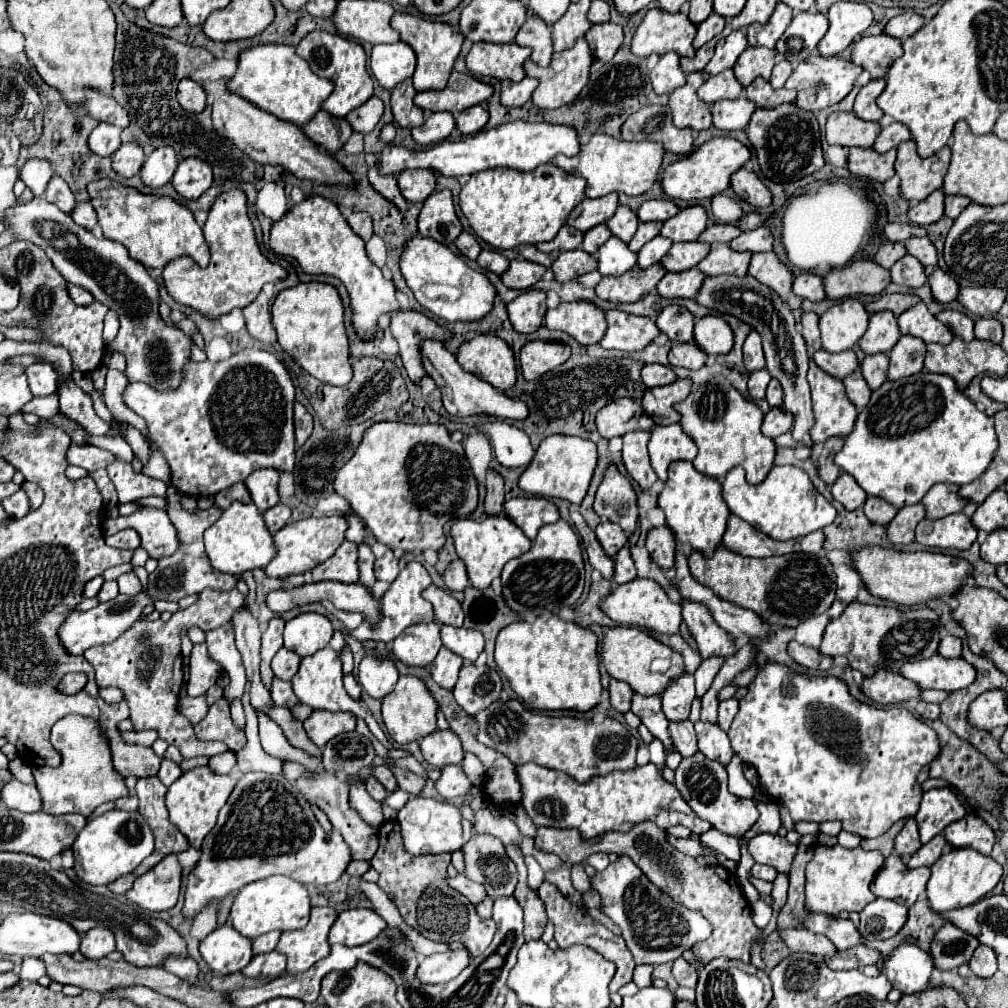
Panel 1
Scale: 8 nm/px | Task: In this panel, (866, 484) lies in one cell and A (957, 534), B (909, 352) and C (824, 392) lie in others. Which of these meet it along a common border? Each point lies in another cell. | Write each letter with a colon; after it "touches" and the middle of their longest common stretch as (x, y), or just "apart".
A: apart
B: touches (904, 377)
C: touches (853, 425)

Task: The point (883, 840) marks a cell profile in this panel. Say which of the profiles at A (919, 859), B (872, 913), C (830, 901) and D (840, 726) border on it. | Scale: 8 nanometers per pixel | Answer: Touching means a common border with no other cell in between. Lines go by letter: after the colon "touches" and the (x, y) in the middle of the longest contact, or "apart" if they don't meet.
A: apart
B: apart
C: touches (873, 849)
D: touches (885, 830)

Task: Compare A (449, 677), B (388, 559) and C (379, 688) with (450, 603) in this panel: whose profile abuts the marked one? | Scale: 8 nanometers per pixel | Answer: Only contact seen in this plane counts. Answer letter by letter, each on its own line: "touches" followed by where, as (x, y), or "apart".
A: apart
B: apart
C: apart

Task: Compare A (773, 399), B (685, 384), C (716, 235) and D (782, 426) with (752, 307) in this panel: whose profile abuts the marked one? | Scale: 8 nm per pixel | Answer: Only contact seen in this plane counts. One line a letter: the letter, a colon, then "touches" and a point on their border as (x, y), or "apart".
A: touches (782, 389)
B: apart
C: apart
D: touches (792, 415)

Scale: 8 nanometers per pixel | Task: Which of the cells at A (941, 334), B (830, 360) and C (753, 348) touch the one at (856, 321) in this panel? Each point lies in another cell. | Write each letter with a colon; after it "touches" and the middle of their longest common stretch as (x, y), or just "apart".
A: apart
B: touches (835, 352)
C: apart

